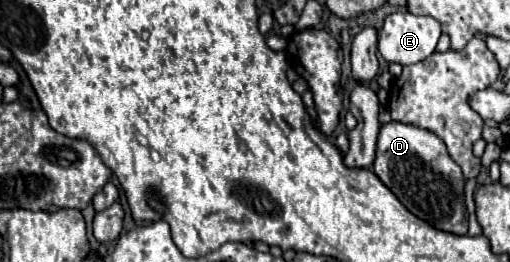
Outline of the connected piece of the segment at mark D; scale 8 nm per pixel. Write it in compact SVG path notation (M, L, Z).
M395 120L383 124L377 138L377 158L373 170L409 212L439 230L467 234L467 212L463 196L465 178L459 164L451 160L443 140L439 140L435 132Z

